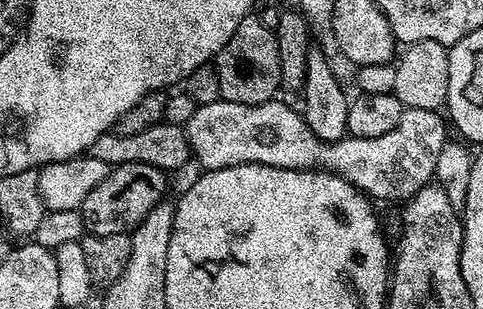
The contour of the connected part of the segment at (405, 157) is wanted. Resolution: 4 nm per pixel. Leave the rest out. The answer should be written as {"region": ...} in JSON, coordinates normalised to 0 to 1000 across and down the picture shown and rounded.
{"region":[[[451,317],[439,337],[408,343],[406,362],[398,369],[385,405],[389,485],[402,505],[404,524],[408,515],[422,553],[449,553],[511,528],[559,534],[582,553],[650,553],[656,547],[683,553],[731,592],[737,608],[772,647],[828,644],[826,650],[843,650],[896,589],[907,534],[907,495],[915,492],[919,466],[932,450],[930,401],[909,356],[839,346],[832,379],[824,379],[824,405],[816,405],[807,430],[791,430],[791,443],[758,443],[756,450],[714,443],[685,463],[679,453],[663,453],[644,427],[627,369],[615,350],[611,359],[609,350],[594,346],[592,337],[580,330],[501,340]]]}

